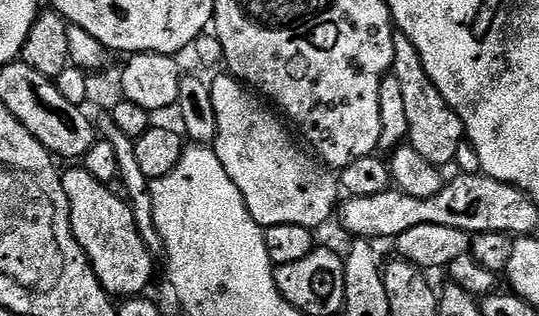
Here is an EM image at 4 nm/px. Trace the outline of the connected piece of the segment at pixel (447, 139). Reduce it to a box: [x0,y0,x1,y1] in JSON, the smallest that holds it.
[391,33,465,169]

